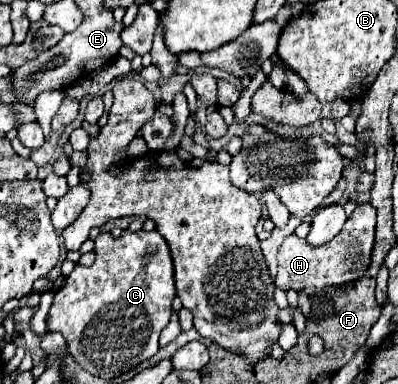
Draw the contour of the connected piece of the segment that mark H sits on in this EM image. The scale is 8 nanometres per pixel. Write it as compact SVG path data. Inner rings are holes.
M369 203L357 205L353 215L347 219L345 227L327 245L321 245L321 247L311 247L305 239L289 235L277 253L279 273L275 277L275 285L283 291L287 289L297 291L297 289L309 289L309 287L343 285L363 277L365 267L369 267L371 249L373 249L375 215L377 211Z

